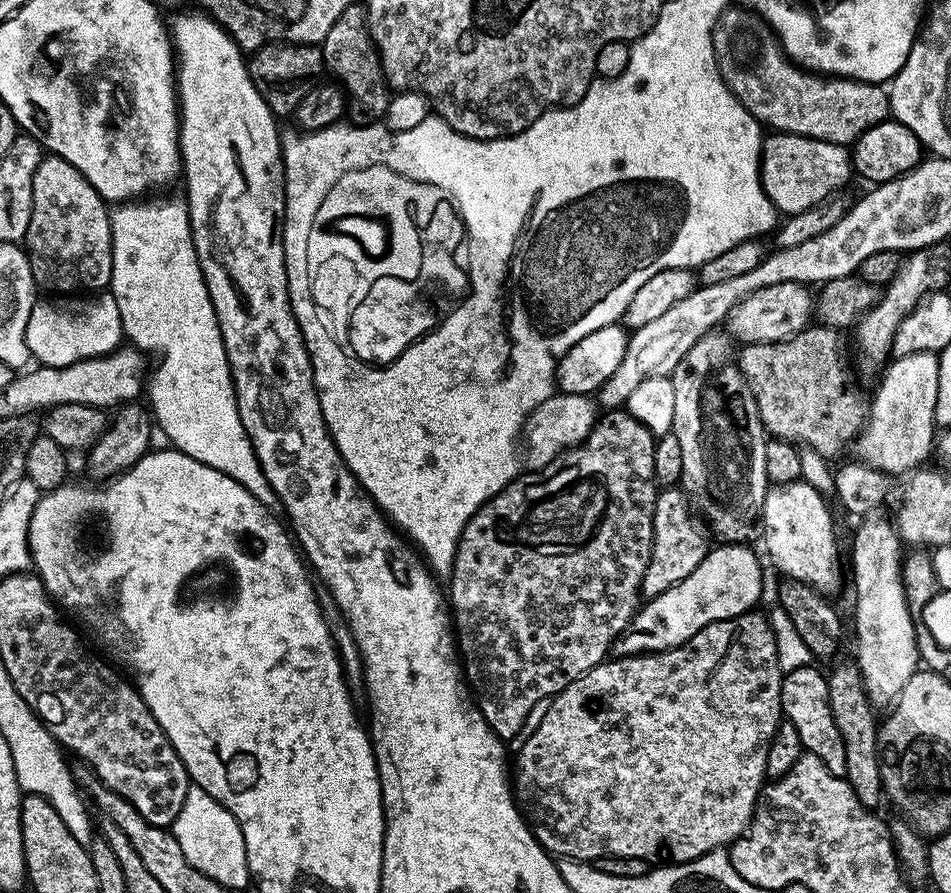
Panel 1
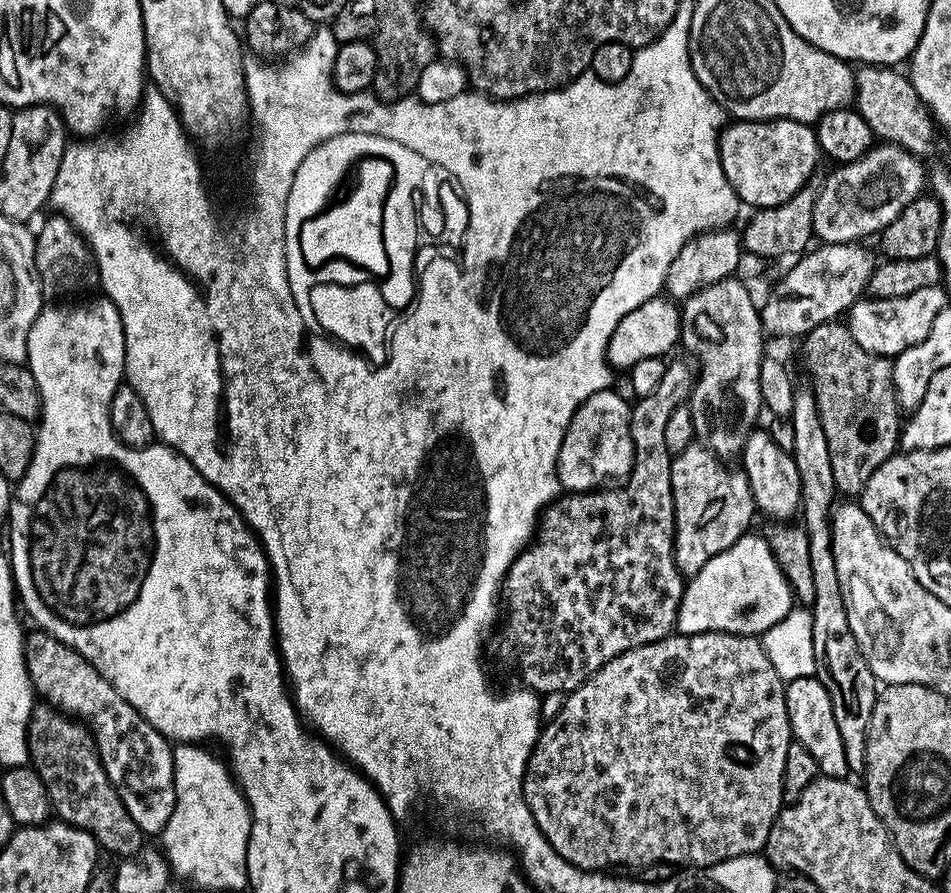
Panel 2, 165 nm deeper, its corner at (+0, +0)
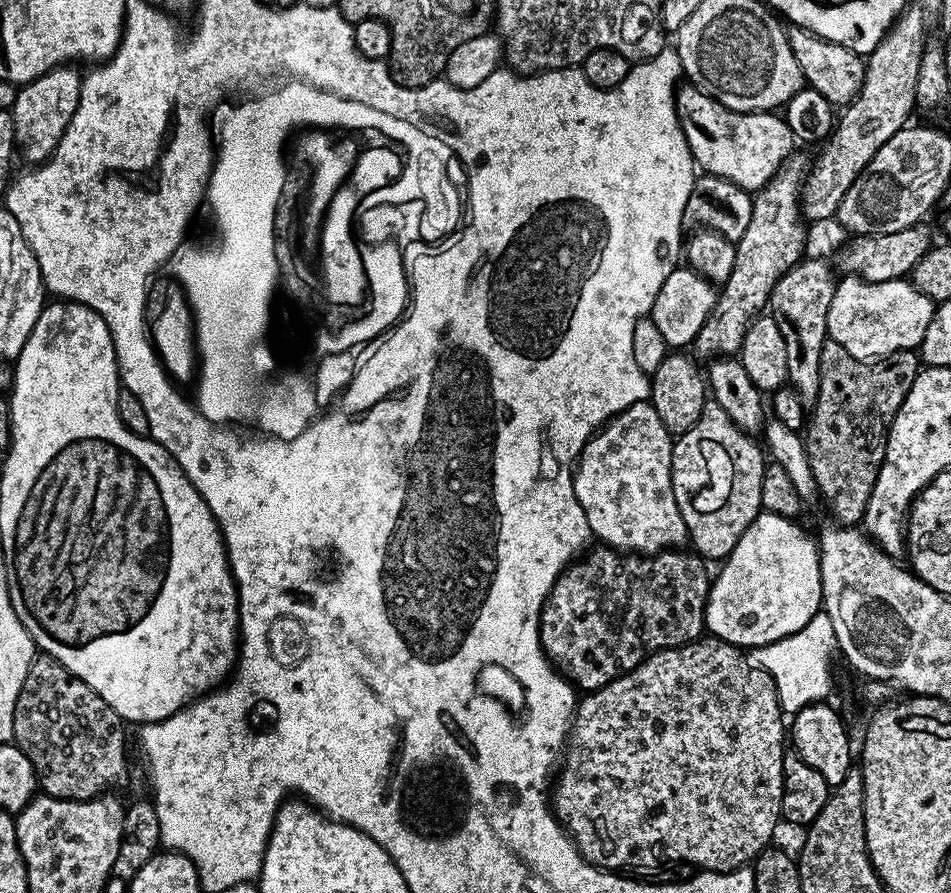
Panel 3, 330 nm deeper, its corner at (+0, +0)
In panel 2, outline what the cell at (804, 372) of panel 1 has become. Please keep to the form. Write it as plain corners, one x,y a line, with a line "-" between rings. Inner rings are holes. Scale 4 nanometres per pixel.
829,322
820,324
803,337
804,368
808,371
810,387
816,395
818,410
822,418
822,430
826,430
826,442
830,446
830,470
834,470
834,482
837,493
848,498
859,497
866,486
870,474
882,466
890,457
897,455
902,431
902,409
892,377
892,360
887,356
879,356
870,350
862,350
858,342
854,342
854,334
850,334
847,323

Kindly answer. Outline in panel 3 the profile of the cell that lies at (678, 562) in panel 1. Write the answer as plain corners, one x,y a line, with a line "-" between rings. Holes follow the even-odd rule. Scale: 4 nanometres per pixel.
705,402
698,422
672,446
672,489
686,522
688,540
705,561
723,561
762,509
762,474
766,463
761,445
742,431
714,402

